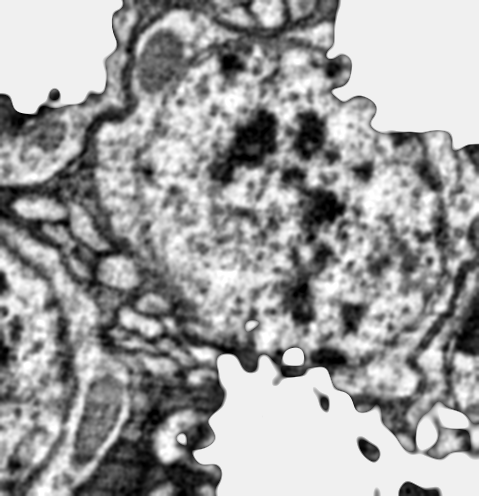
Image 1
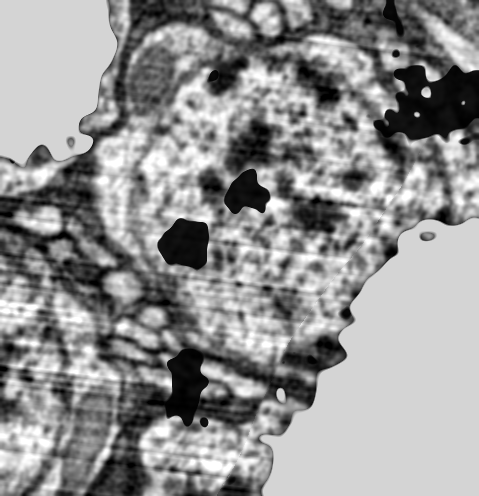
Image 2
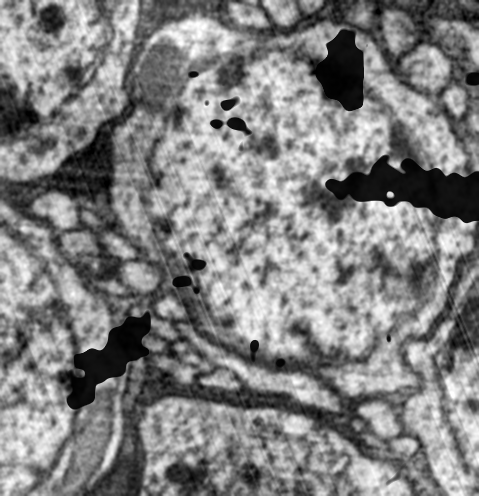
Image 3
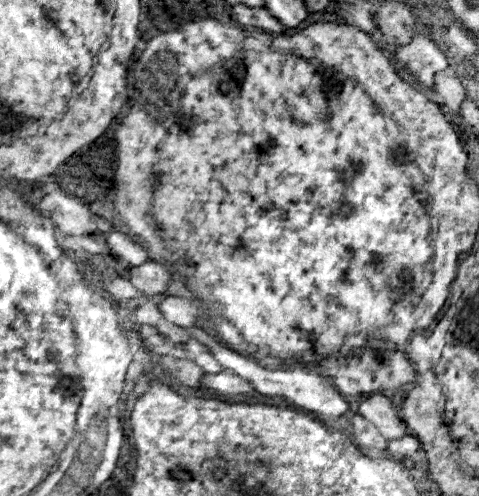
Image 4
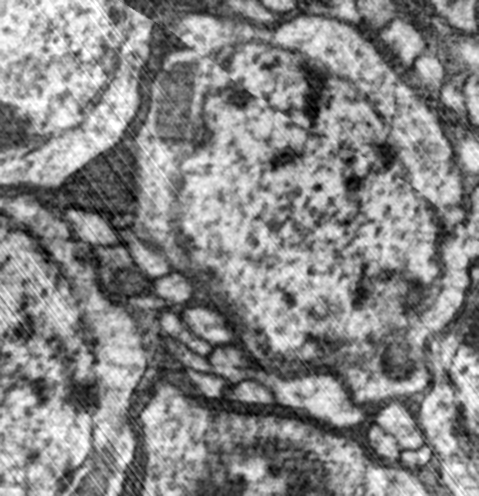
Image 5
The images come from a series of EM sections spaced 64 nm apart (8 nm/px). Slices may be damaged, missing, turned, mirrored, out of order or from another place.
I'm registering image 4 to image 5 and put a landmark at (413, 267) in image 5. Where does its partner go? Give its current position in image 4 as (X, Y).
(398, 257)

